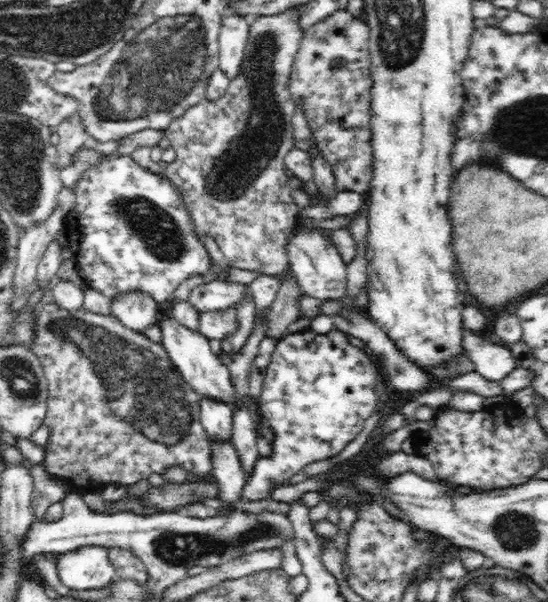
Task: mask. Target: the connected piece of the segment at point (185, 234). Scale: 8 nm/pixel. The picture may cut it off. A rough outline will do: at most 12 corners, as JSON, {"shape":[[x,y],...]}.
{"shape":[[113,155],[85,170],[68,245],[110,301],[216,269],[177,187]]}

